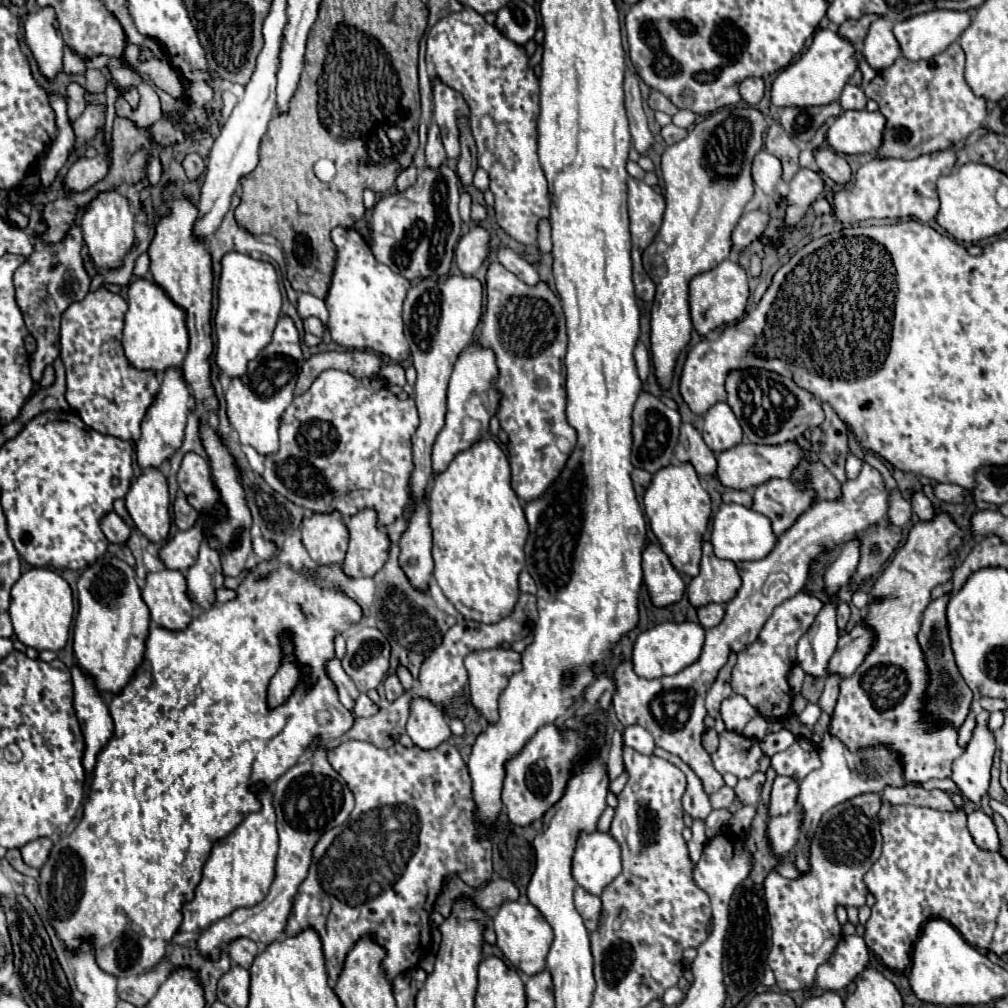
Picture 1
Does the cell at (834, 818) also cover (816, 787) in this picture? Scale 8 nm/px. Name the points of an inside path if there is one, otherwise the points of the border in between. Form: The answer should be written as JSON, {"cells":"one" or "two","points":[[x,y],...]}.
{"cells":"two","points":[[810,867],[810,840],[818,829],[822,816],[829,809],[835,807],[835,805],[844,803],[853,797],[858,797],[865,793],[880,794]]}

